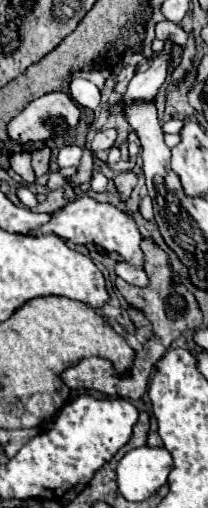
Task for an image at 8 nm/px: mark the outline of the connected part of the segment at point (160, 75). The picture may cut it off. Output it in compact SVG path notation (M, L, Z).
M166 38L164 48L152 58L148 70L142 72L142 74L136 74L130 80L122 98L118 98L110 106L112 114L122 114L124 102L128 102L128 100L150 100L150 98L156 96L156 92L160 90L160 86L166 80L166 70L168 70L168 64L170 64L170 58L172 58L172 48L174 48L172 38Z

